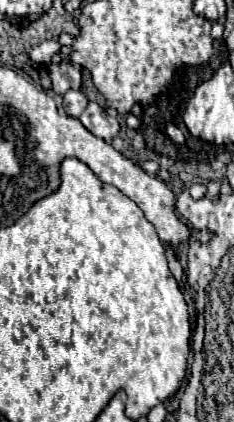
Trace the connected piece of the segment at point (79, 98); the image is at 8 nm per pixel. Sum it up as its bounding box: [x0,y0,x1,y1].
[63,90,89,118]

